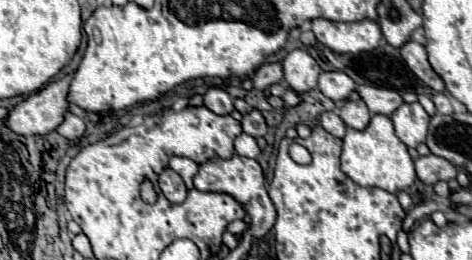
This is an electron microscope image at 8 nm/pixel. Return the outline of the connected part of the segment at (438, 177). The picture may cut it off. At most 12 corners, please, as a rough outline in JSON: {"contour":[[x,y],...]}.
{"contour":[[436,155],[414,161],[424,185],[450,181],[456,167]]}

